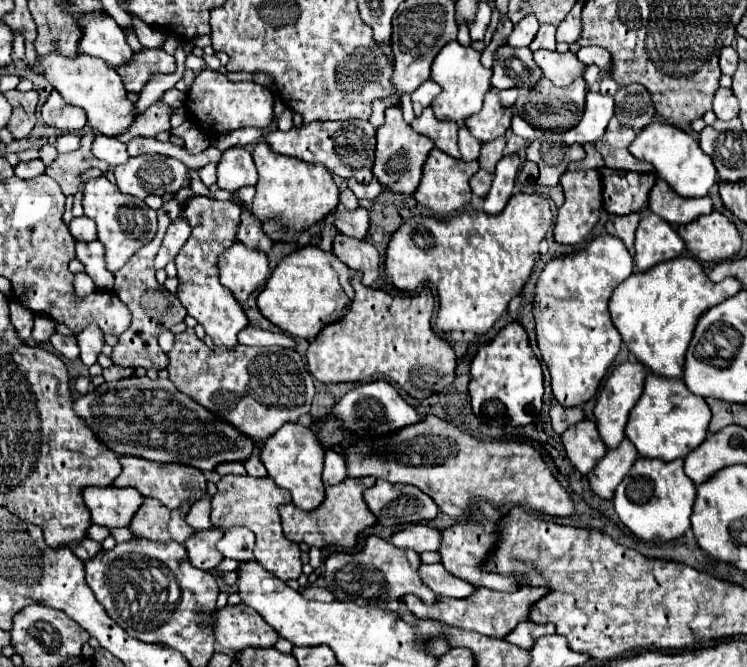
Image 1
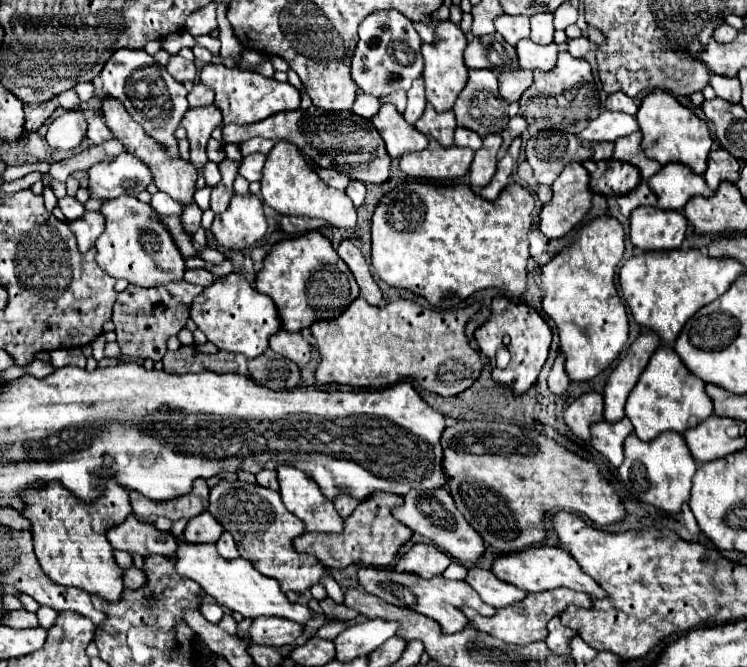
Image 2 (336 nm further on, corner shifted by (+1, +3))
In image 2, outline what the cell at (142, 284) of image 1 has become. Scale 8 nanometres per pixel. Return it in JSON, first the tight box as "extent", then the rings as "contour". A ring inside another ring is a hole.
{"extent":[112,280,202,362],"contour":[[[174,280],[166,284],[158,284],[152,288],[142,288],[130,284],[124,292],[118,294],[114,304],[112,322],[116,324],[116,342],[120,346],[120,354],[134,358],[150,358],[154,362],[162,360],[166,354],[166,340],[172,334],[178,334],[190,316],[192,300],[202,292],[202,286],[188,284],[184,280]]]}

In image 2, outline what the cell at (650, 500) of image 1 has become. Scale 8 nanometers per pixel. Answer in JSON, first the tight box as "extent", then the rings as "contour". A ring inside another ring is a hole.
{"extent":[618,434,696,512],"contour":[[[630,434],[624,442],[624,462],[618,468],[618,476],[624,492],[630,498],[636,498],[666,512],[680,512],[682,504],[690,498],[694,472],[696,462],[688,454],[688,446],[682,434],[660,434],[652,442],[642,442],[640,438],[636,438],[636,434]]]}

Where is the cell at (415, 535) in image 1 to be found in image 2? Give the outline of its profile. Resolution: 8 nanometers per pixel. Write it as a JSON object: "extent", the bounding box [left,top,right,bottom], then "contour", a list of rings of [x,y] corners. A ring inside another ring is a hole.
{"extent":[394,544,452,578],"contour":[[[414,544],[406,554],[402,554],[402,558],[398,560],[394,568],[398,572],[416,572],[422,578],[430,578],[430,576],[442,574],[442,570],[448,568],[450,562],[452,558],[438,546]]]}

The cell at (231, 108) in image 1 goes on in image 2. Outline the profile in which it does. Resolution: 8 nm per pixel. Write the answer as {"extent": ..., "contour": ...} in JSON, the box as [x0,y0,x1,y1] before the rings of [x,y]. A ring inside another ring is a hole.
{"extent":[200,64,300,124],"contour":[[[206,64],[202,70],[200,70],[200,82],[206,84],[208,88],[212,88],[216,92],[216,98],[214,98],[214,106],[220,108],[222,112],[222,124],[254,124],[254,122],[260,122],[276,112],[284,112],[284,110],[296,110],[300,106],[300,92],[288,84],[288,82],[276,82],[274,78],[266,78],[262,74],[256,74],[256,72],[244,72],[240,68],[226,68],[224,64]]]}

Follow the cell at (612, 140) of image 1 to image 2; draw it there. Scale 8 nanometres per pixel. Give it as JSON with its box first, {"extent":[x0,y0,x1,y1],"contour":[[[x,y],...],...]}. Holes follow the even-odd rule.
{"extent":[614,132,662,182],"contour":[[[640,132],[622,136],[614,142],[614,160],[620,162],[628,162],[632,166],[636,166],[642,174],[642,180],[646,182],[652,174],[656,174],[662,166],[656,160],[650,160],[642,150],[640,150]]]}

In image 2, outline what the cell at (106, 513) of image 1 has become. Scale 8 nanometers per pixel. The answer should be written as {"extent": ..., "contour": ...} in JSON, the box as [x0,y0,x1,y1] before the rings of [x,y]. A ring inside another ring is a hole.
{"extent":[106,516,178,556],"contour":[[[128,516],[122,524],[108,528],[106,532],[108,542],[112,548],[126,550],[126,552],[136,552],[140,556],[172,556],[178,548],[176,538],[170,532],[160,532],[154,524],[150,522],[140,522],[136,516]]]}

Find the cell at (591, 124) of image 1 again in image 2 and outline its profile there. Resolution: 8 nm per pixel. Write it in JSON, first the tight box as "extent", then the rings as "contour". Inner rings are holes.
{"extent":[578,110,638,142],"contour":[[[602,110],[600,116],[592,120],[578,136],[586,142],[602,142],[602,140],[614,142],[616,138],[632,134],[636,130],[638,130],[638,122],[634,116],[628,116],[624,112]]]}

